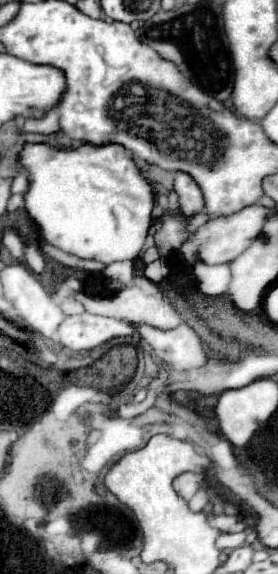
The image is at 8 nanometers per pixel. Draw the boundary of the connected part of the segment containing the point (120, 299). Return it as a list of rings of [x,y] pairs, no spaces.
[[[139,277],[139,285],[125,287],[121,291],[117,291],[113,297],[89,297],[85,293],[77,293],[77,297],[85,305],[85,309],[95,315],[113,317],[113,319],[121,319],[121,321],[133,321],[133,323],[147,323],[157,329],[173,329],[173,327],[181,325],[181,317],[175,311],[175,307],[167,301],[167,297],[159,291],[159,287],[153,281],[149,281],[147,277]]]

